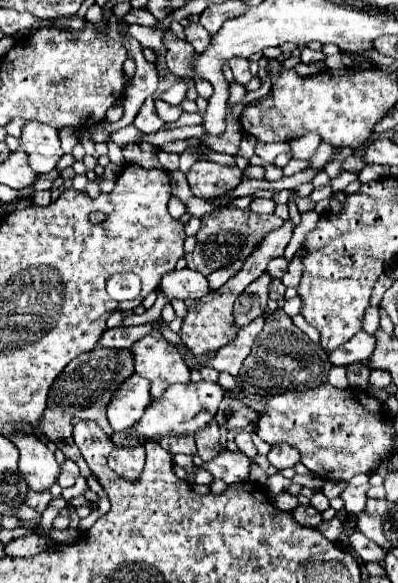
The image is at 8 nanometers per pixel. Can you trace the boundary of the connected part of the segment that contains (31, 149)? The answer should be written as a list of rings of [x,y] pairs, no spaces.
[[[28,121],[20,135],[20,147],[30,157],[32,169],[38,173],[48,173],[56,167],[60,157],[64,155],[60,149],[58,131],[50,125],[44,125],[40,121]]]

